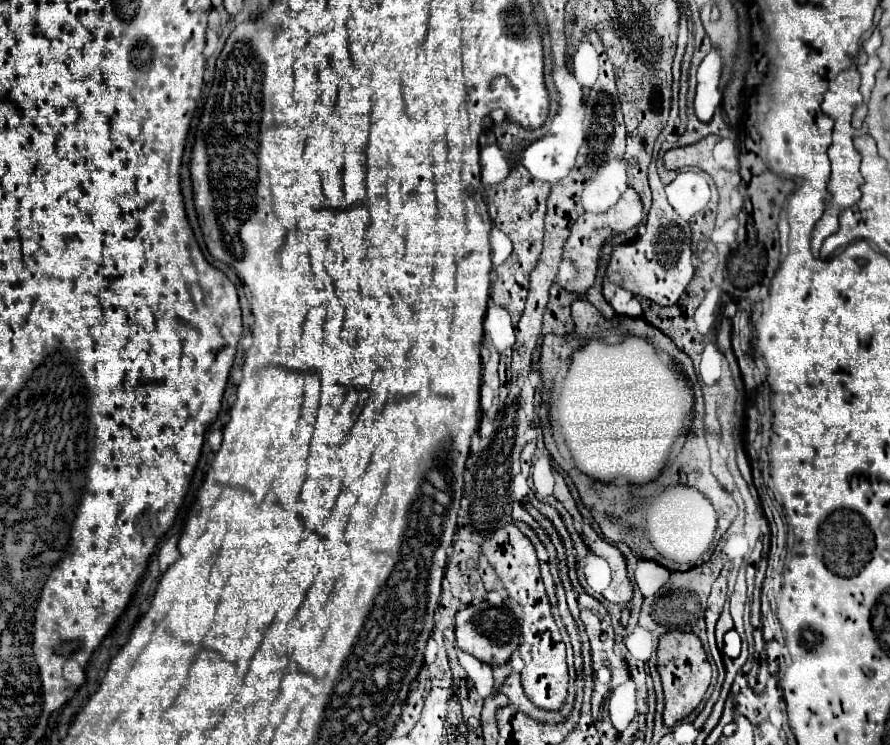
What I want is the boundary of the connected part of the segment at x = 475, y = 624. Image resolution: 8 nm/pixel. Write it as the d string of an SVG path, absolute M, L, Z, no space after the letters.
M483 600L479 606L469 606L457 614L455 640L463 652L487 662L489 666L499 666L505 664L519 646L519 622L509 606L491 606Z

